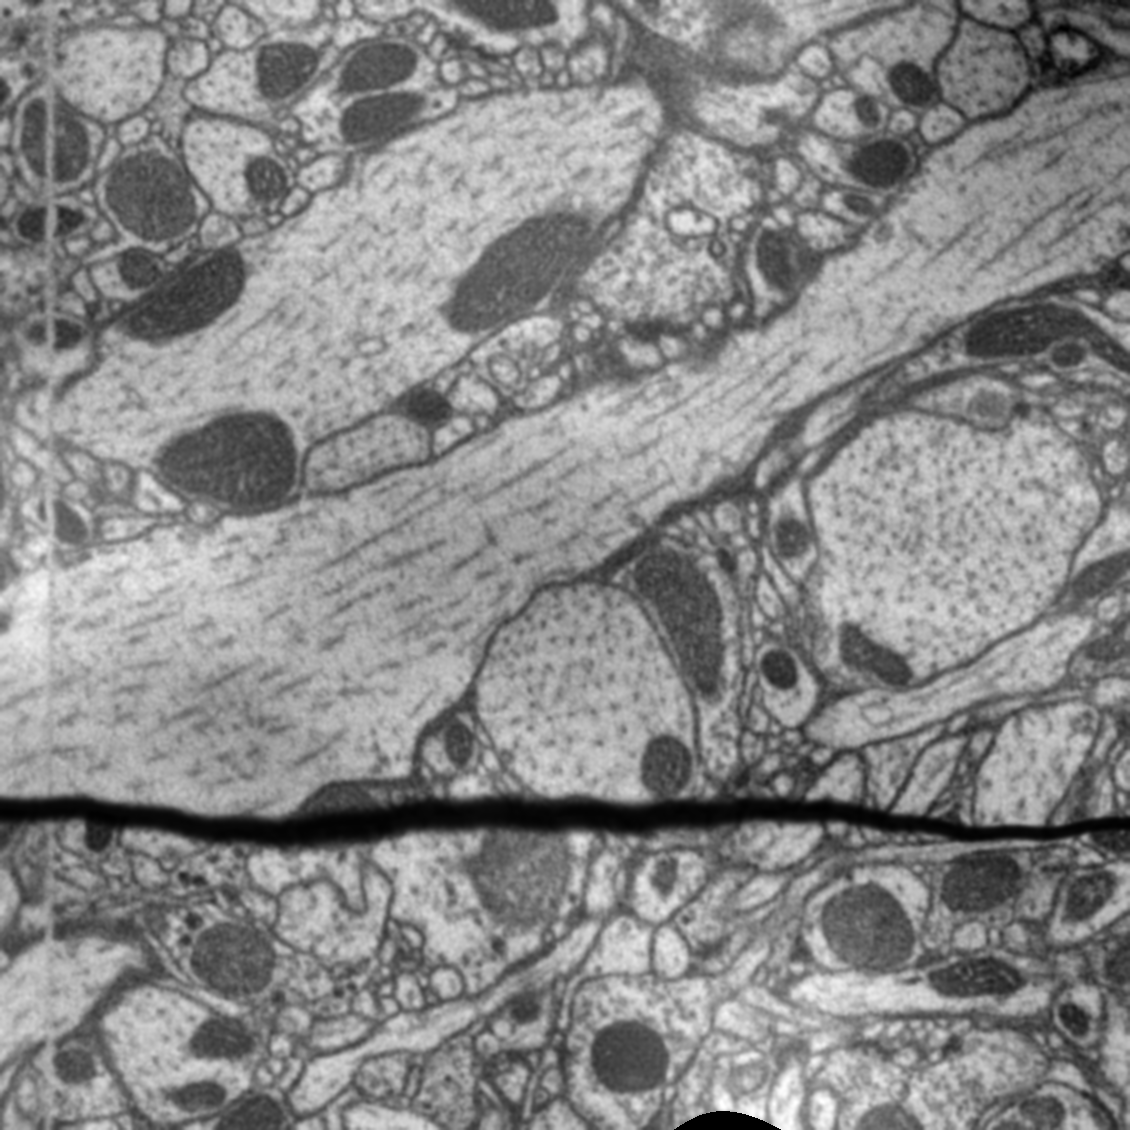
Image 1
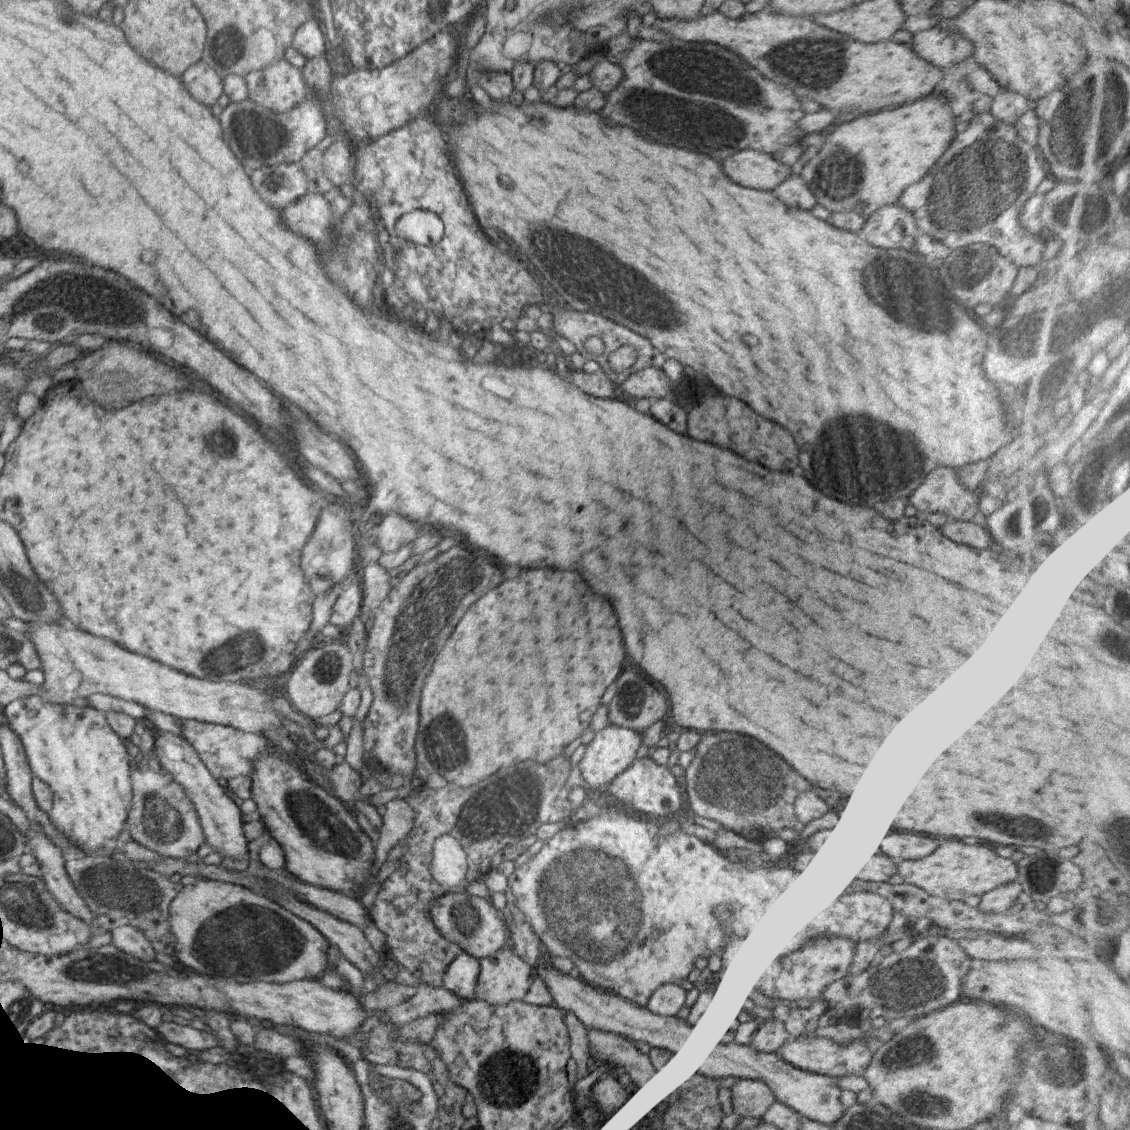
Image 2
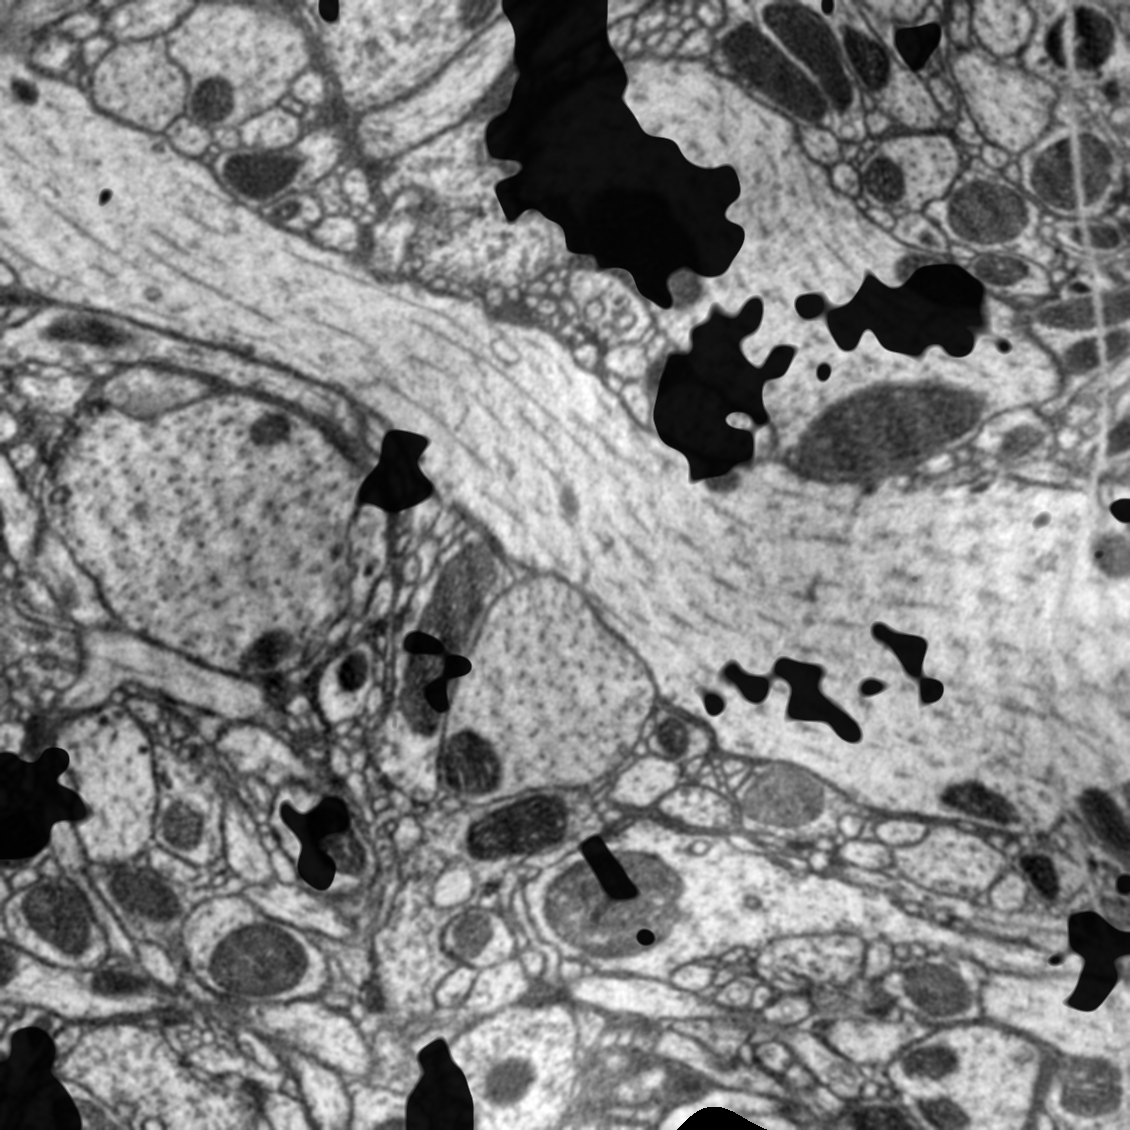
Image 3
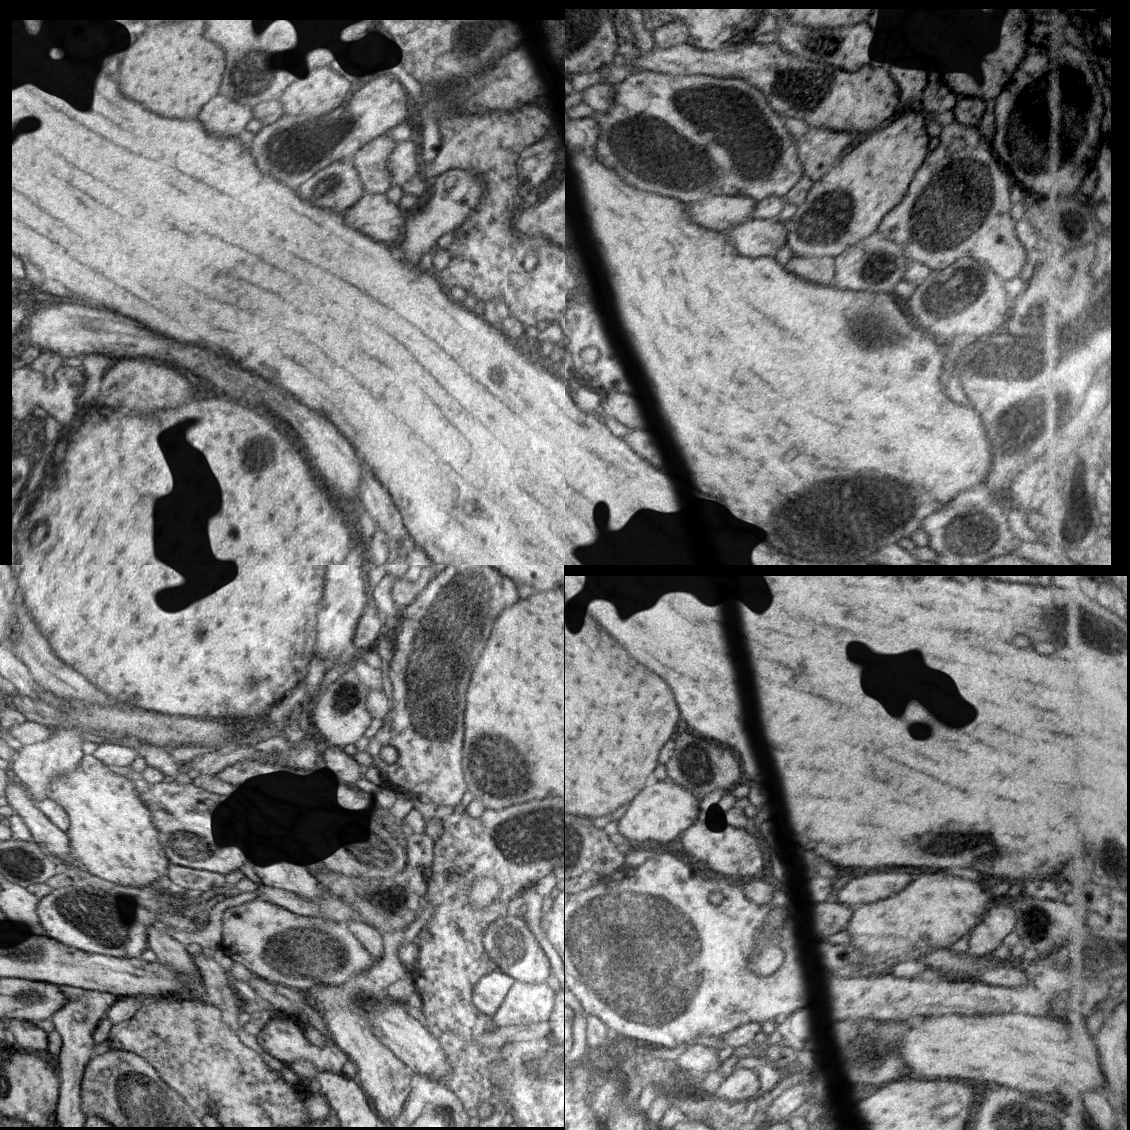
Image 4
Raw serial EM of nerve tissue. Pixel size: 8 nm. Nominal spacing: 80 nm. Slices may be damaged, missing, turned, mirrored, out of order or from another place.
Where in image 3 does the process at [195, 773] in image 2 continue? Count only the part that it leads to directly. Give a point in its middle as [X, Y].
[248, 858]

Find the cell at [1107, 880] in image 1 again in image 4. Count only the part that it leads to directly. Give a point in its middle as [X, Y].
[90, 919]

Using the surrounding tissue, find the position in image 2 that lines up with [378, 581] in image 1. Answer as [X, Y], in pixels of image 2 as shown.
[727, 548]

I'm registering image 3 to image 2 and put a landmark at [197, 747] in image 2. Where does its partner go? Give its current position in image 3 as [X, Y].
[223, 748]

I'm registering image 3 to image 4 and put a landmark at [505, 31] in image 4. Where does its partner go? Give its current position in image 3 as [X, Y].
[444, 49]

